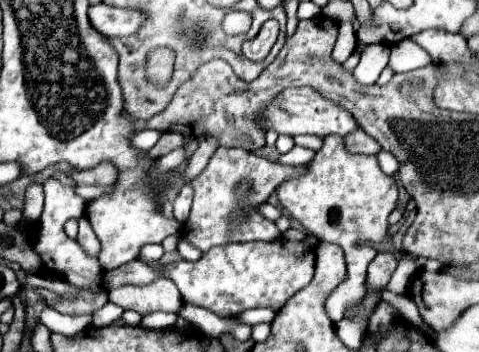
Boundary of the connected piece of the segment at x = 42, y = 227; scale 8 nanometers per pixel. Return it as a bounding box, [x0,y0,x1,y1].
[34,179,104,291]

